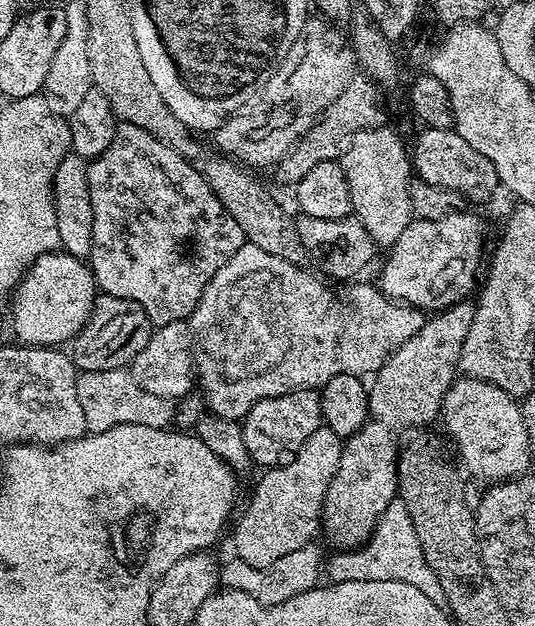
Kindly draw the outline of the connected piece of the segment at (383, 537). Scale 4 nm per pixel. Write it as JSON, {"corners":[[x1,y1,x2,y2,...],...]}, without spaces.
{"corners":[[395,500,388,503,384,515,376,523,370,538,359,549,343,549,331,552,325,562,325,572,330,572,329,580,351,581,352,579,400,579,400,583,412,583,412,587,424,591,432,603,446,605,444,591,440,587,440,579,436,579,436,571,428,567,428,559,424,559,424,551,420,551,420,539,416,539,416,531,412,528,412,518,408,515,408,507]]}

